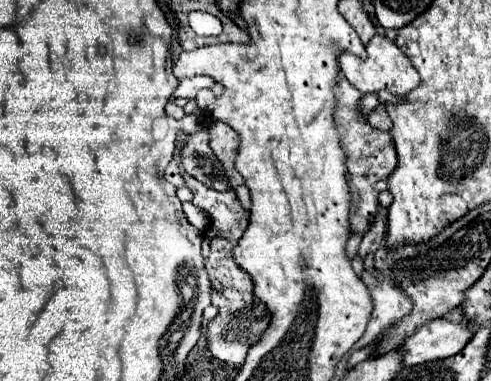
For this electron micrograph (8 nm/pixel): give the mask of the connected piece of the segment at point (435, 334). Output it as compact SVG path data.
M440 317L420 325L420 329L406 337L398 349L402 351L404 365L420 365L456 355L464 349L464 343L470 341L470 337L472 329Z

